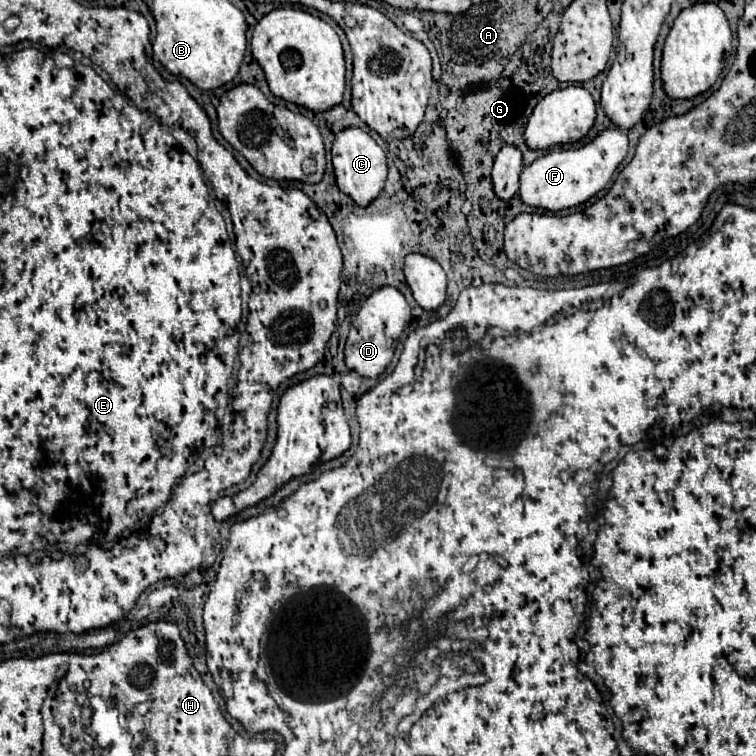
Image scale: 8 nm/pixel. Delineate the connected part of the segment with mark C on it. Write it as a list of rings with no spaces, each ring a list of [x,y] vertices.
[[[349,127],[341,131],[335,141],[333,141],[333,169],[335,169],[335,179],[337,185],[343,193],[347,193],[357,205],[367,207],[383,189],[385,179],[387,179],[387,157],[385,151],[375,143],[375,139],[357,127]]]

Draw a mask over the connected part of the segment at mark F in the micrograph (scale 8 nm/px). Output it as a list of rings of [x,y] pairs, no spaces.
[[[605,129],[591,143],[579,149],[549,151],[547,155],[537,157],[531,165],[523,169],[519,197],[525,205],[549,211],[577,207],[607,187],[611,175],[615,173],[619,163],[627,157],[627,151],[629,151],[627,131],[623,129]]]

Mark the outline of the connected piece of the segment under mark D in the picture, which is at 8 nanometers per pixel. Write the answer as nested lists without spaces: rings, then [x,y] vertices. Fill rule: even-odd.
[[[381,287],[373,291],[351,323],[351,333],[345,343],[347,367],[359,373],[361,377],[379,377],[393,359],[393,345],[389,341],[403,333],[407,321],[409,321],[409,303],[405,301],[399,289]]]

